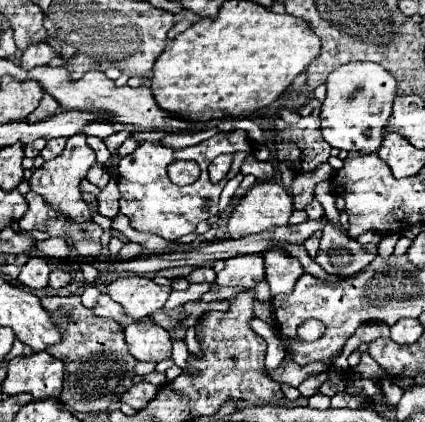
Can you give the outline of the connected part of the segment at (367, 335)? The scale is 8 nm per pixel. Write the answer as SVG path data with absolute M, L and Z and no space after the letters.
M365 323L365 325L361 325L361 327L355 331L355 335L345 343L341 357L335 359L333 367L341 369L341 371L349 369L347 357L349 357L353 351L357 351L361 343L371 343L371 341L375 341L375 339L379 339L379 337L389 337L389 325L385 325L385 323Z

